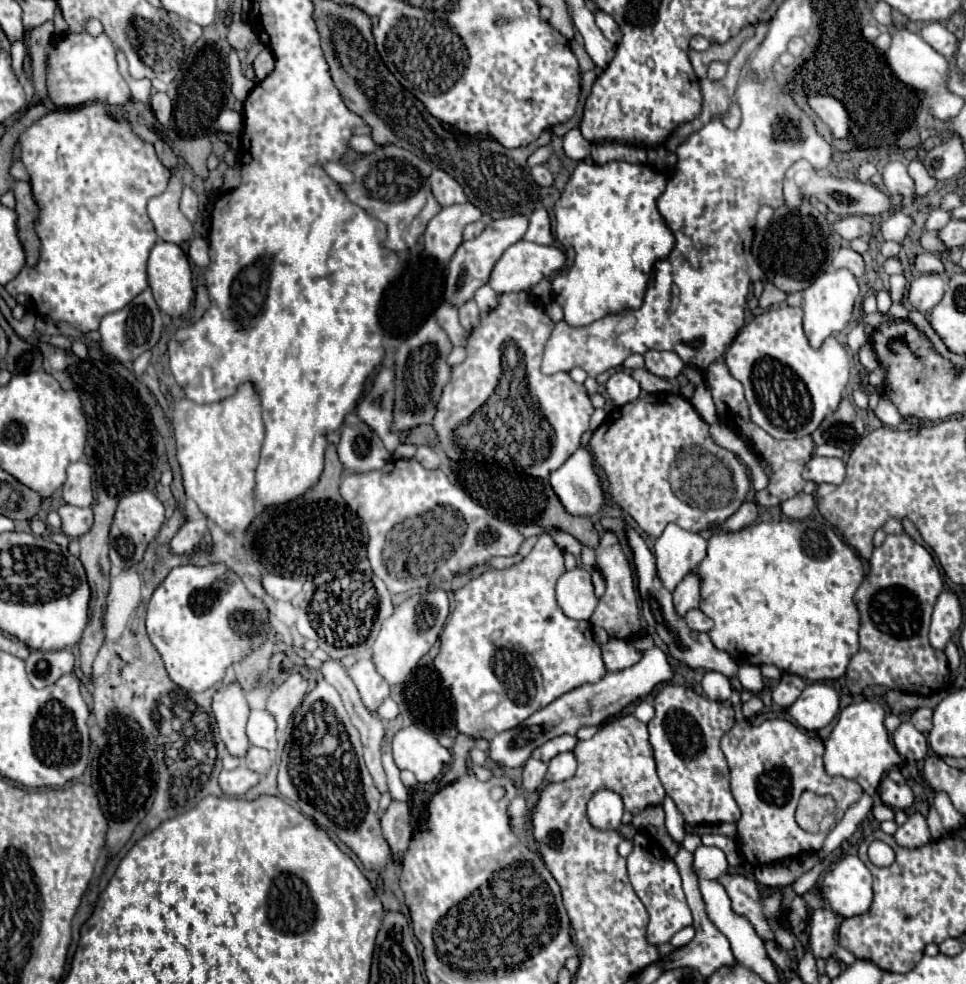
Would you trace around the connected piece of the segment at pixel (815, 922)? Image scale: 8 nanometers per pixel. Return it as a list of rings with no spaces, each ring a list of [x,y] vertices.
[[[814,913],[810,917],[810,923],[812,923],[810,949],[816,957],[824,957],[824,959],[836,957],[846,965],[852,965],[856,961],[856,957],[846,949],[842,949],[834,939],[838,927],[838,919],[834,913]]]

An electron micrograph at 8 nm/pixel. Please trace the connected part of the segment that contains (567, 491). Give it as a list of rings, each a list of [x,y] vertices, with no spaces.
[[[580,447],[560,469],[550,473],[550,485],[564,509],[572,515],[594,515],[604,503],[592,455],[584,447]]]

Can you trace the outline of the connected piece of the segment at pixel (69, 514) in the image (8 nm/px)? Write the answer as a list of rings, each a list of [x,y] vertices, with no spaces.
[[[62,505],[58,509],[58,515],[62,517],[62,531],[70,539],[78,539],[92,527],[92,509],[90,507],[74,507],[74,505]]]

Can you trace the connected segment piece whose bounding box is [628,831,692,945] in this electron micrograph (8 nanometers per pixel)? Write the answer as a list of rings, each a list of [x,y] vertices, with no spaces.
[[[638,831],[632,841],[634,841],[634,851],[628,855],[628,877],[638,899],[644,903],[650,915],[646,939],[652,945],[670,943],[674,933],[678,933],[682,927],[692,925],[692,913],[682,891],[680,873],[676,869],[676,863],[670,857],[666,857],[660,845],[656,845],[644,831]]]

